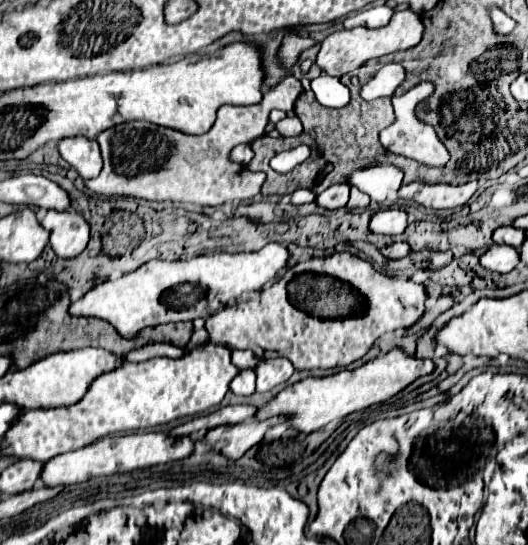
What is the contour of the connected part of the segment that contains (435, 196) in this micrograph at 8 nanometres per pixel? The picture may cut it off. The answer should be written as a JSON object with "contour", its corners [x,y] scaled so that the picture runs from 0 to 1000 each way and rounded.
{"contour":[[[782,332],[782,336],[759,339],[756,361],[759,365],[782,365],[794,376],[813,380],[813,383],[858,383],[858,380],[881,376],[900,350],[903,350],[903,332],[866,339],[866,343]]]}

